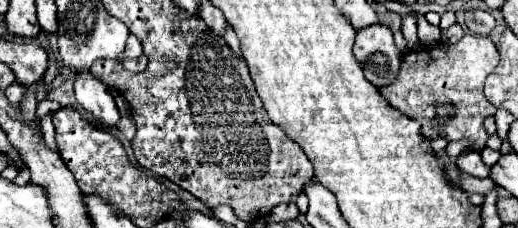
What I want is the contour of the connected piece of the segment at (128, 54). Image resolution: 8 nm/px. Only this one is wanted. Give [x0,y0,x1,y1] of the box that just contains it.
[125,34,143,58]

